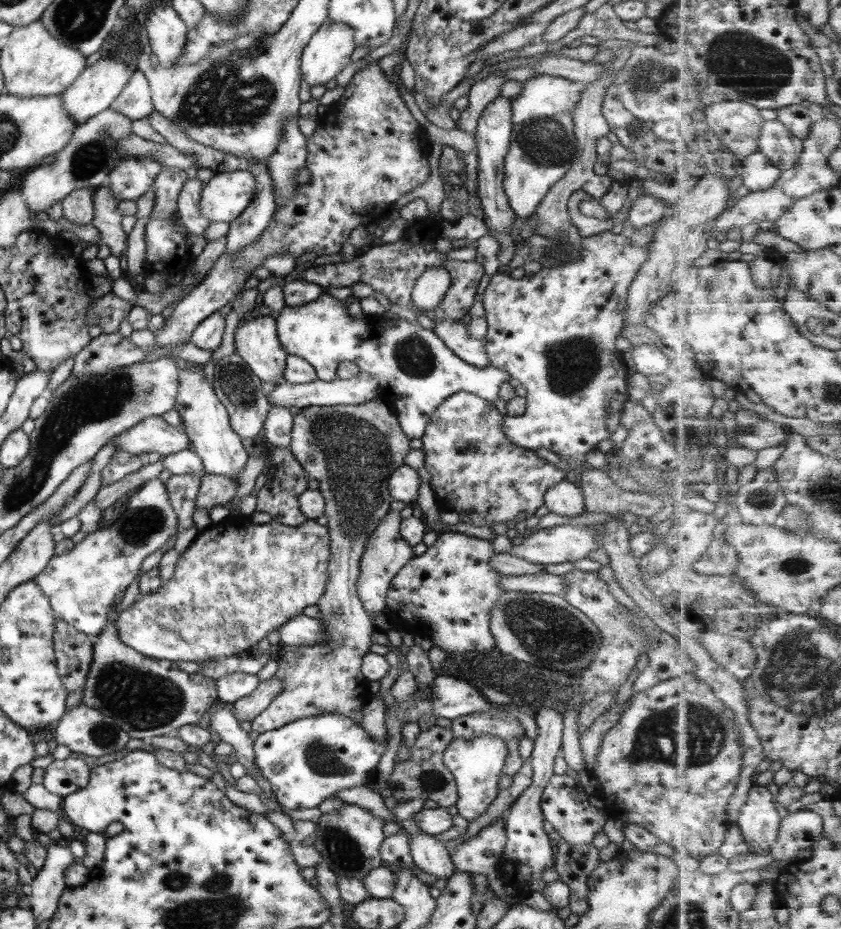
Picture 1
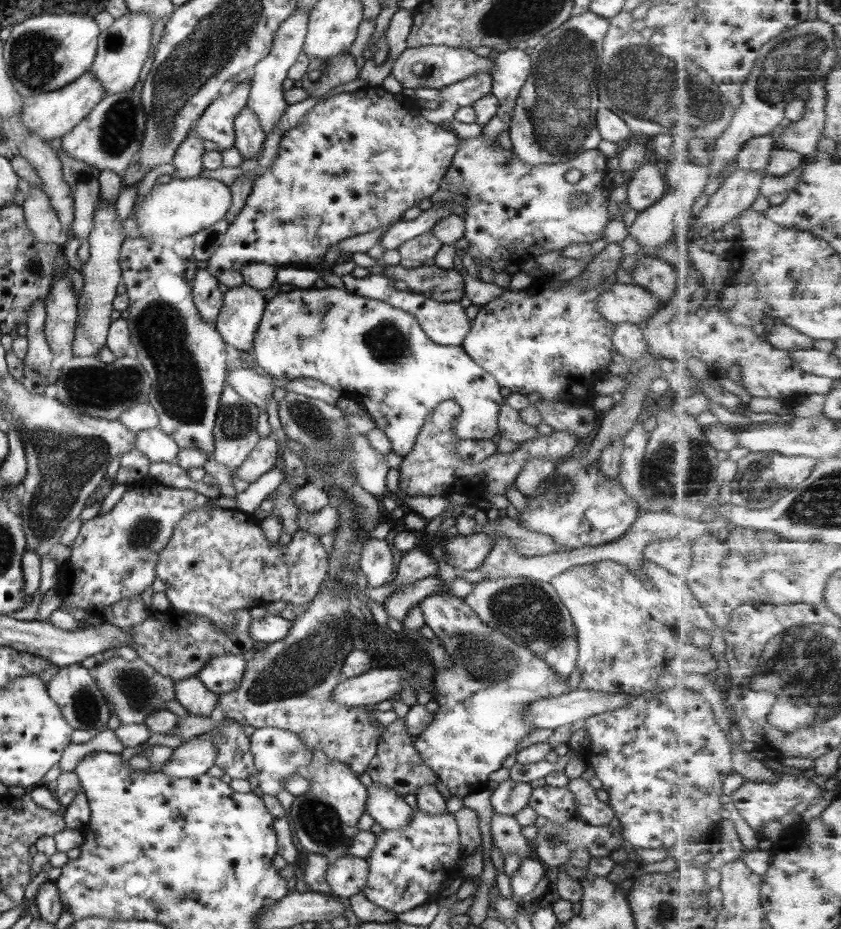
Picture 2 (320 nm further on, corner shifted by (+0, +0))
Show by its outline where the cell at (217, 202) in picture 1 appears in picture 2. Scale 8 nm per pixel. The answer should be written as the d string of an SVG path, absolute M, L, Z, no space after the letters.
M198 177L174 178L167 184L154 185L132 209L130 216L141 237L165 245L183 236L192 236L217 222L227 212L229 204L231 193L221 182Z

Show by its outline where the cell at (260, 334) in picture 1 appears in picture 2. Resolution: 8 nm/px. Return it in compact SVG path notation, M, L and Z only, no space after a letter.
M241 283L222 294L222 305L213 323L227 347L245 352L252 347L252 338L266 305L259 291Z

